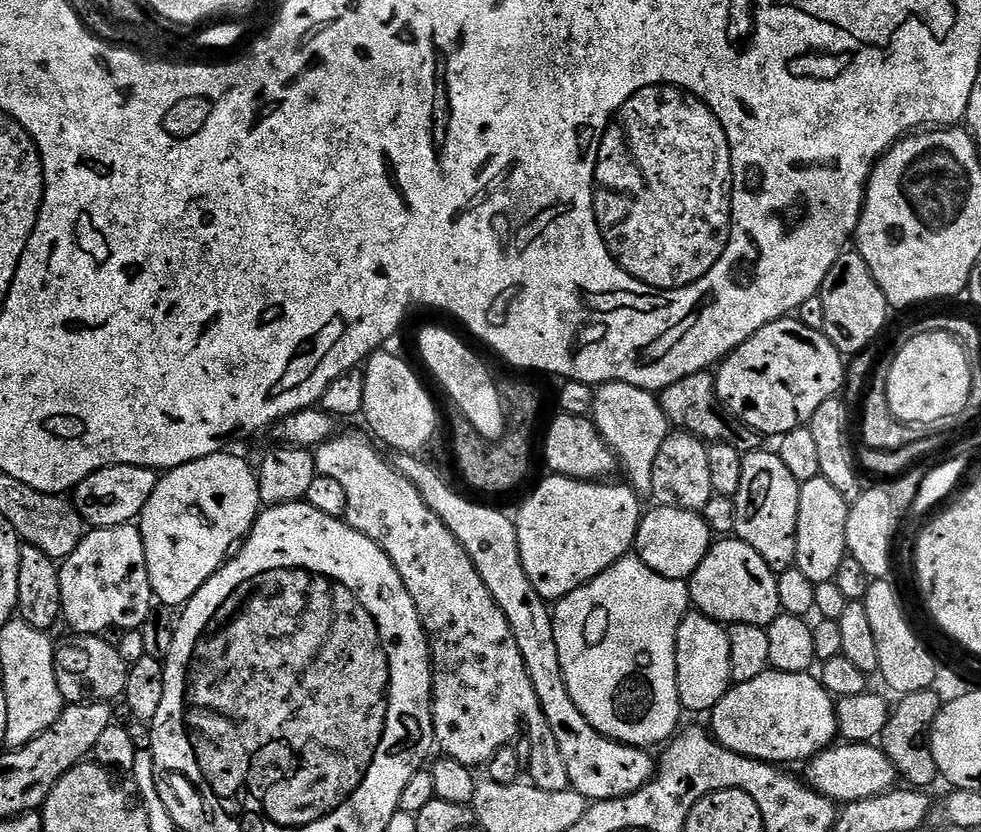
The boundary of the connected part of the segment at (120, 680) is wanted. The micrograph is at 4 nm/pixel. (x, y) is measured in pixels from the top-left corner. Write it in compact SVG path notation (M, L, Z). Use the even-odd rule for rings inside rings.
M69 635L69 640L64 645L56 648L56 661L54 670L58 678L58 690L64 693L65 701L73 704L106 704L116 702L123 697L126 690L126 678L130 665L124 661L119 648L110 645L102 636Z

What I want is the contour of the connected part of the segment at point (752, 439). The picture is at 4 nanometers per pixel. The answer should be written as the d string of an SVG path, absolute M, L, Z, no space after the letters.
M711 371L690 374L682 378L682 382L674 382L674 386L666 386L658 393L659 402L665 416L673 429L689 432L699 436L708 444L725 444L734 446L734 450L742 453L759 452L765 447L765 437L758 430L746 426L733 416L732 411L718 398L716 393L716 377Z

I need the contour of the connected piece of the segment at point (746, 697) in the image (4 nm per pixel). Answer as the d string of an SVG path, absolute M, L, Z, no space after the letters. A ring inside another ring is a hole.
M769 670L758 674L758 678L753 678L751 682L742 682L741 684L733 684L729 688L726 695L724 695L715 706L712 707L710 713L710 731L715 736L717 742L726 750L731 752L737 752L743 756L749 756L751 760L762 760L765 764L774 764L777 766L792 766L788 764L796 764L801 762L807 762L812 759L813 756L824 751L825 748L831 748L834 741L837 739L838 733L836 731L836 700L820 685L819 679L811 671L806 672L778 672L775 670Z

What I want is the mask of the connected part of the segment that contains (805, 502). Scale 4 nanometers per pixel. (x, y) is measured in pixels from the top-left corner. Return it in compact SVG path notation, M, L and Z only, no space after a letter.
M824 476L810 478L810 482L801 484L798 494L798 526L796 527L796 563L794 565L810 582L831 584L838 574L838 566L849 556L846 542L846 522L850 502L838 494L832 483Z

